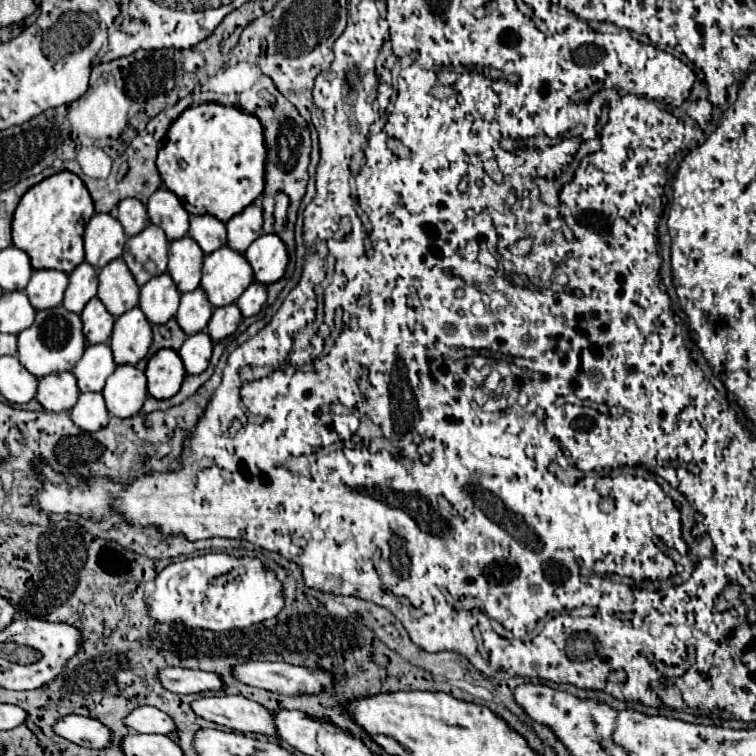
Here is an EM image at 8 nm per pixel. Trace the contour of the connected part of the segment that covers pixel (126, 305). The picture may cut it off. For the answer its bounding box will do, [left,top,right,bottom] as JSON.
[98,258,140,318]

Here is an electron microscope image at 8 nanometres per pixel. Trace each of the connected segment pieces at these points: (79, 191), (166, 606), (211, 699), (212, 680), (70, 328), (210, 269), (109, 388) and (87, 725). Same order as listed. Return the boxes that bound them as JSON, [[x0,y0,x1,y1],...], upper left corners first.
[[12,170,94,274],[146,552,284,630],[192,696,278,736],[158,668,224,694],[18,306,84,378],[202,246,254,308],[102,364,148,418],[54,716,112,748]]

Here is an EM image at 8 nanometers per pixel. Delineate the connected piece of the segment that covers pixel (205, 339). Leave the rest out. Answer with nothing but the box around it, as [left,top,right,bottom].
[178,332,212,374]

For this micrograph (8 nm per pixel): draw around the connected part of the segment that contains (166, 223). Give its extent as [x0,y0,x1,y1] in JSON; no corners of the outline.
[146,188,190,240]

